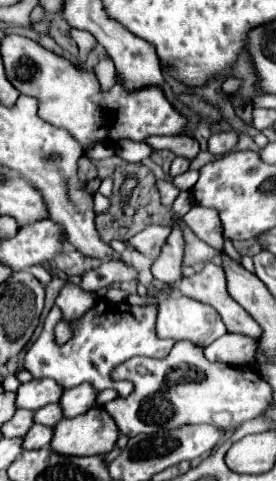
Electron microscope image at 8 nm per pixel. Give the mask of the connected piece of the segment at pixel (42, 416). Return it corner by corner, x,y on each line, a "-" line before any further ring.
48,404
48,406
44,406
44,408
40,408
36,412
36,420
34,422
46,424
46,426
56,426
62,418
64,418
62,406
60,404

